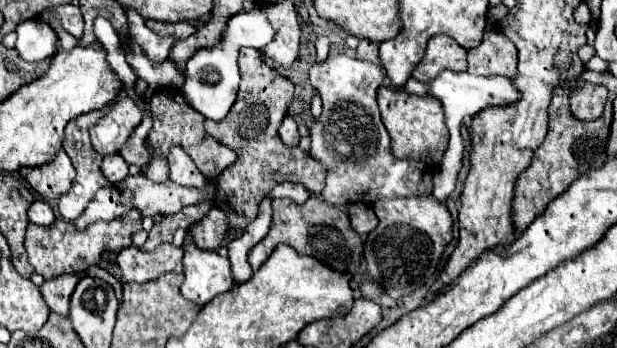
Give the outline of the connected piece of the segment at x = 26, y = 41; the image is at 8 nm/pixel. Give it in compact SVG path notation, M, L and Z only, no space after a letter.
M38 19L22 21L16 27L16 51L24 61L42 61L56 53L58 37L54 29Z

